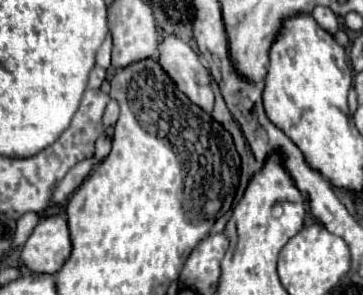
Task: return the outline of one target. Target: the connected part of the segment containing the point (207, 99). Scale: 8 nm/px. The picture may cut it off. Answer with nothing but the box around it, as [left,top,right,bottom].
[158,35,214,113]

